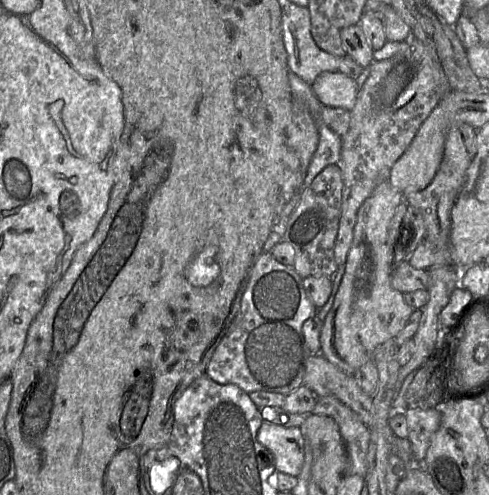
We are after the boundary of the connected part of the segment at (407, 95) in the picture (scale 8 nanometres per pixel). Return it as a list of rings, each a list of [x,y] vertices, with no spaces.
[[[409,38],[405,50],[386,60],[373,60],[370,64],[369,77],[358,93],[355,106],[350,110],[349,130],[342,138],[340,159],[336,163],[341,169],[343,181],[341,217],[334,246],[338,266],[346,263],[360,206],[378,185],[389,181],[393,165],[411,144],[424,120],[449,91],[452,90],[440,62],[435,62],[427,48],[415,38]]]

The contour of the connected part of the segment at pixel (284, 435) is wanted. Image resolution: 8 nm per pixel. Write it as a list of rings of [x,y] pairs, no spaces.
[[[263,421],[257,439],[272,453],[276,472],[295,477],[301,473],[305,440],[299,427],[285,428]]]

